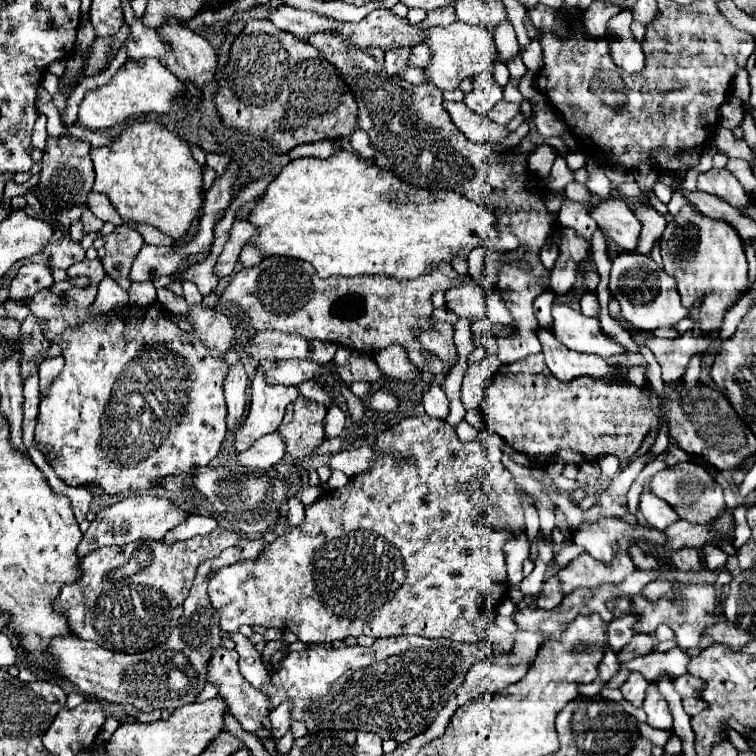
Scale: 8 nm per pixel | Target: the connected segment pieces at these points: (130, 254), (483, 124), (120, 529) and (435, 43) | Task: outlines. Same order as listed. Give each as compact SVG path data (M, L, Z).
M116 227L110 235L98 235L104 241L104 249L106 255L102 257L102 265L106 269L106 273L124 289L128 291L131 285L128 275L130 275L130 267L134 257L138 255L138 251L144 245L144 237L130 229L130 227Z
M444 101L444 109L450 113L452 123L466 135L466 139L474 143L500 143L510 135L506 125L494 123L488 117L473 113L465 103L448 103Z
M150 493L130 495L122 501L118 501L116 505L110 505L108 509L98 511L96 519L90 523L88 531L84 533L84 537L78 545L78 555L84 557L86 553L90 553L98 547L104 547L104 545L124 545L124 543L138 541L138 539L162 539L166 535L166 531L184 523L188 519L188 515L190 515L188 511L174 505L174 501L168 497L156 497Z
M454 21L448 27L434 29L434 33L430 33L430 37L426 37L424 43L428 43L432 51L432 63L426 67L426 77L442 91L458 89L464 77L474 77L482 73L482 69L490 65L490 59L492 63L500 61L500 53L496 49L494 37L490 37L490 33L484 27L466 25L462 21Z

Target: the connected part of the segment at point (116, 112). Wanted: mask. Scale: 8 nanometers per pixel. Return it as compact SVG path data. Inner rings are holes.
M158 59L130 61L124 63L104 87L98 87L84 95L76 123L92 131L96 129L108 131L114 125L126 123L134 115L148 115L148 113L168 115L178 105L178 97L182 97L184 91L186 85L176 75L172 75L170 69L162 65Z

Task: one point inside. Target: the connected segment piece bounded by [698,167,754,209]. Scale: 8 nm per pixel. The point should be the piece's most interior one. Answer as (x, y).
(720, 182)

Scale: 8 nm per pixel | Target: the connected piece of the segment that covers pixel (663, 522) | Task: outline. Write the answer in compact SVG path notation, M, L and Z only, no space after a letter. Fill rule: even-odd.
M644 491L644 493L640 495L640 509L642 509L646 521L648 521L652 527L656 527L658 531L666 529L668 525L672 525L674 521L680 519L680 517L676 515L676 511L674 511L666 501L662 501L660 497L656 497L656 495L650 493L650 491Z

